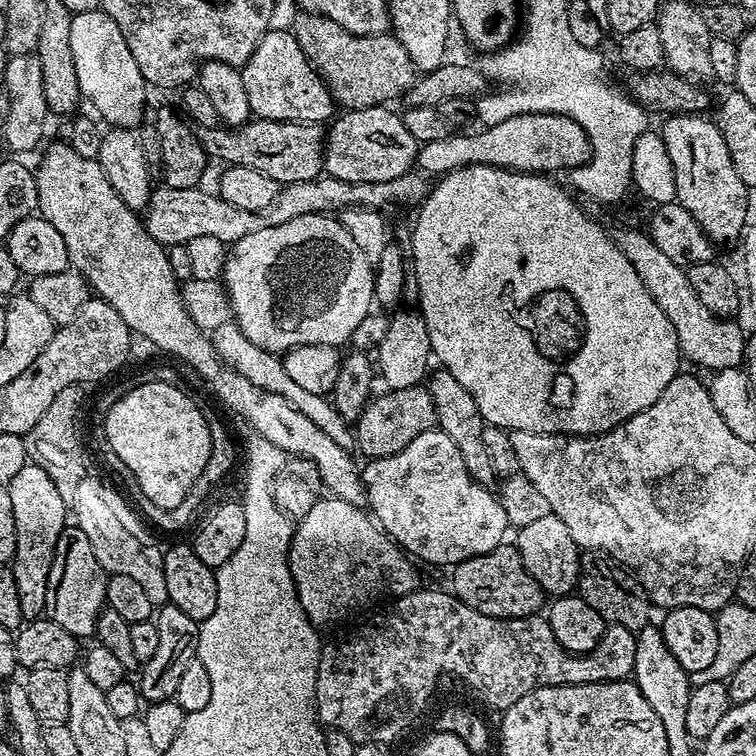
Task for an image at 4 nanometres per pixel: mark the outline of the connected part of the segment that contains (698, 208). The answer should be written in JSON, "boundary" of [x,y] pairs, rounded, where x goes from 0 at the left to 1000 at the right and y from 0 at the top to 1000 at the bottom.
{"boundary":[[[889,151],[876,168],[881,204],[886,204],[886,220],[892,225],[892,246],[894,247],[893,269],[899,270],[929,299],[933,310],[942,316],[943,324],[968,323],[980,316],[991,295],[989,287],[989,245],[976,235],[971,225],[971,214],[966,214],[966,198],[960,198],[960,183],[955,183],[955,172],[946,157],[935,159],[931,151]]]}

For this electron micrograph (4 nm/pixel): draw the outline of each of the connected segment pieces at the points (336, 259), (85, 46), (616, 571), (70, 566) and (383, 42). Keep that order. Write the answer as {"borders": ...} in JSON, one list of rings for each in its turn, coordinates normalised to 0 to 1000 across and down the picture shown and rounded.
{"borders":[[[[417,280],[384,288],[373,299],[336,304],[306,324],[294,374],[320,442],[347,463],[377,468],[397,458],[455,458],[495,407],[495,352],[443,284]]],[[[132,11],[99,17],[93,29],[93,67],[98,70],[98,93],[103,97],[106,126],[115,136],[116,132],[122,136],[120,147],[148,169],[183,171],[192,157],[193,107],[183,82],[177,82],[177,71],[172,71],[172,61],[167,61],[167,50],[161,50],[161,40],[156,40],[156,29],[151,29],[151,24],[146,24],[146,19]]],[[[769,729],[765,787],[775,796],[780,796],[786,807],[791,807],[800,827],[828,828],[828,833],[843,839],[851,831],[858,829],[861,820],[857,819],[861,817],[862,810],[865,811],[865,800],[857,792],[857,782],[847,774],[847,769],[799,730]]],[[[86,696],[82,706],[77,706],[71,749],[66,749],[66,770],[61,775],[62,813],[94,841],[120,843],[127,835],[127,819],[140,799],[142,774],[143,762],[130,738],[124,738],[119,712],[114,712],[106,698]]],[[[411,19],[393,20],[389,46],[397,58],[397,65],[407,78],[414,90],[422,95],[429,110],[434,112],[439,122],[439,130],[451,144],[464,146],[468,143],[488,143],[496,138],[512,139],[513,132],[524,132],[538,124],[545,112],[553,104],[553,97],[548,82],[542,82],[542,71],[537,71],[537,61],[526,56],[521,45],[507,48],[470,48],[463,45],[463,40],[452,40],[447,29],[437,29],[437,24],[430,21],[414,21]]]]}

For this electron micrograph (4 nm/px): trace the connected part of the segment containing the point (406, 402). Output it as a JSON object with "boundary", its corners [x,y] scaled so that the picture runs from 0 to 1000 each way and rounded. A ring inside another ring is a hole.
{"boundary":[[[549,508],[536,513],[520,513],[493,522],[479,548],[468,558],[471,587],[483,598],[483,604],[499,608],[516,601],[526,601],[536,590],[542,590],[553,574],[563,574],[578,565],[574,526],[561,508]]]}

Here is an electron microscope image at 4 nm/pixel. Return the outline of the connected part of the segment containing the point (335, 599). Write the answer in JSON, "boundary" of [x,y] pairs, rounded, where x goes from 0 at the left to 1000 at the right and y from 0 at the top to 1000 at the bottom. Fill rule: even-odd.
{"boundary":[[[438,653],[415,664],[411,675],[396,684],[386,705],[386,721],[381,724],[381,747],[399,807],[419,828],[444,825],[448,820],[458,819],[464,810],[471,810],[507,788],[536,788],[553,778],[552,747],[540,731],[509,706],[507,698],[478,668],[452,664],[452,659]]]}

